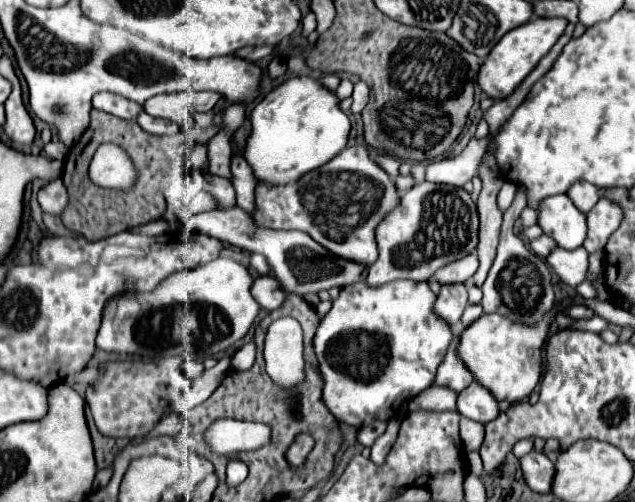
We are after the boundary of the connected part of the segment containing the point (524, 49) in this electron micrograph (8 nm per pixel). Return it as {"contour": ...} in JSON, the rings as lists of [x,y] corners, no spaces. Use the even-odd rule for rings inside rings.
{"contour":[[[533,17],[533,21],[527,21],[527,25],[519,25],[519,29],[511,29],[499,45],[487,55],[487,59],[481,65],[481,71],[477,75],[477,83],[491,99],[505,99],[513,93],[513,89],[531,73],[531,69],[539,63],[539,59],[557,43],[561,33],[567,27],[567,19],[563,17]]]}

